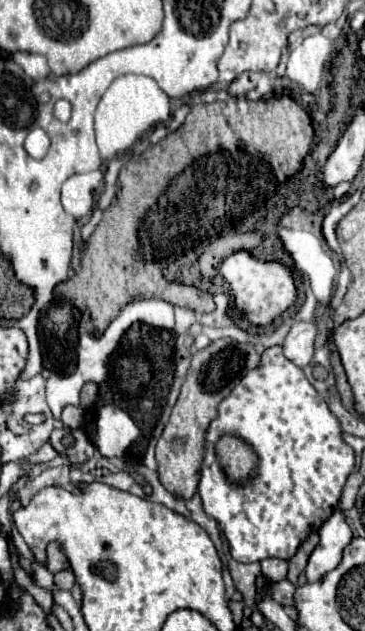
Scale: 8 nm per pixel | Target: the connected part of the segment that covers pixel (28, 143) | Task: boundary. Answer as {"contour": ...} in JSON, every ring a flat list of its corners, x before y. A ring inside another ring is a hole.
{"contour":[[34,127,34,129,30,129,28,137,24,137,24,145,22,145,22,147,24,147,24,151,26,151,30,157,42,159,42,157,48,153,50,139,48,139,48,135,46,135,44,129]]}

